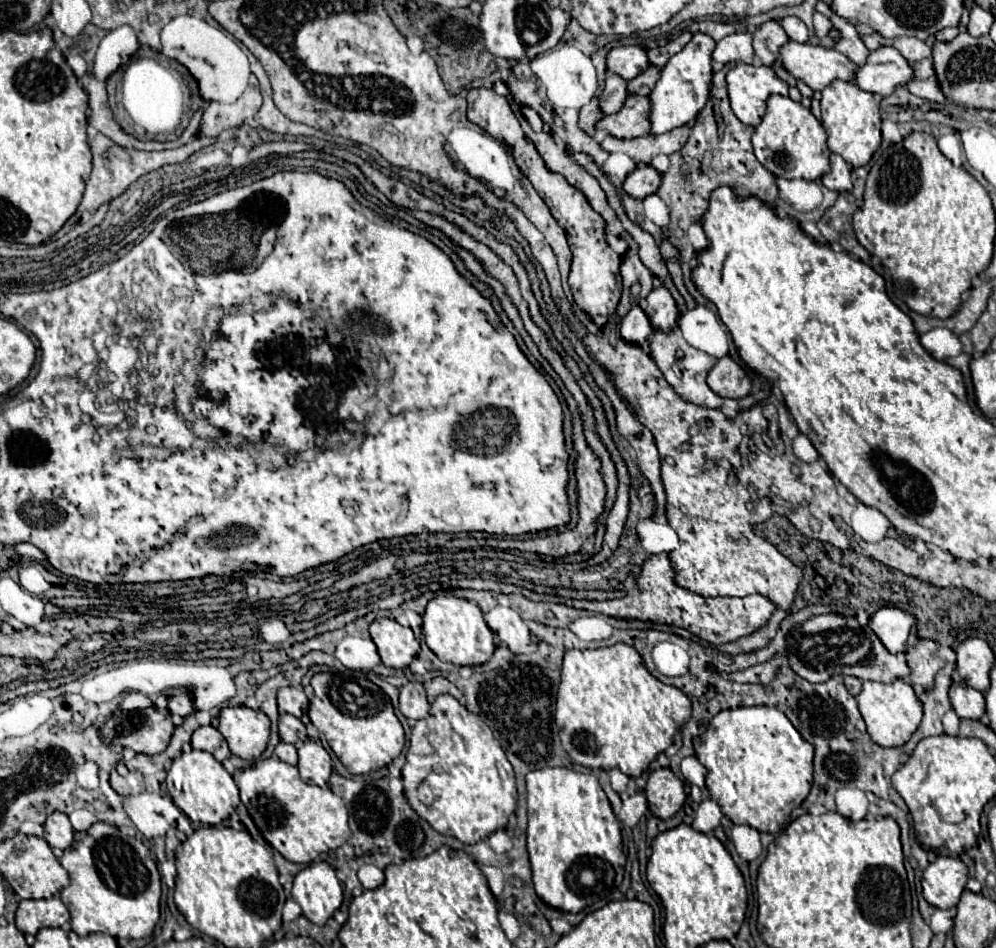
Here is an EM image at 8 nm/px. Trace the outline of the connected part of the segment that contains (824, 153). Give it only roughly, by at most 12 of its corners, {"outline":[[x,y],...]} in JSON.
{"outline":[[770,95],[754,129],[756,159],[776,177],[830,171],[814,113]]}

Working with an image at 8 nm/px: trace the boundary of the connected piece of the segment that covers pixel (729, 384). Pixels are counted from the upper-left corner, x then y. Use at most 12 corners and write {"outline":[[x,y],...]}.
{"outline":[[730,355],[710,369],[708,385],[720,397],[740,399],[752,379]]}

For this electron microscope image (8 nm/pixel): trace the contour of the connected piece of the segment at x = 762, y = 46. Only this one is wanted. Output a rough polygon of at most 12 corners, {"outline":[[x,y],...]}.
{"outline":[[778,21],[754,33],[754,53],[762,65],[774,65],[788,35]]}

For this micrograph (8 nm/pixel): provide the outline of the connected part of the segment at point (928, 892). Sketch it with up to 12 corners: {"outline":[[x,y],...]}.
{"outline":[[938,857],[924,869],[924,899],[938,909],[958,905],[968,867]]}

